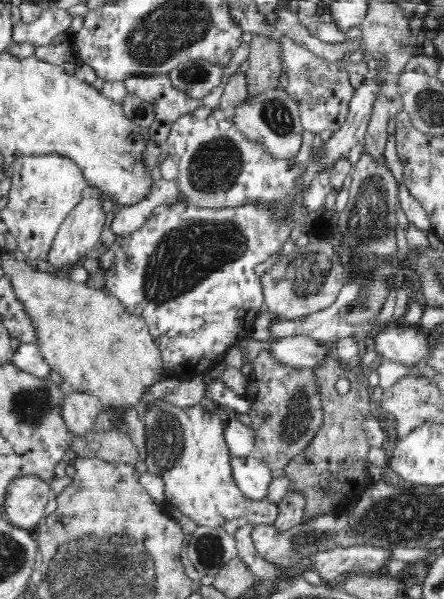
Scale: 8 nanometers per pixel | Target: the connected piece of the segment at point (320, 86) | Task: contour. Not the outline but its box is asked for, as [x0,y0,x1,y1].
[279,39,354,134]

